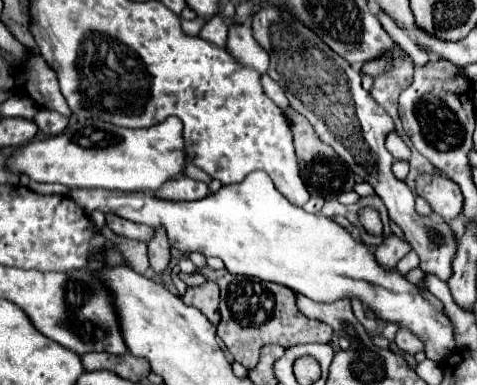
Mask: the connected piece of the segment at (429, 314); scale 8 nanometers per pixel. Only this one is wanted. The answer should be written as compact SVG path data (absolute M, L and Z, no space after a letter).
M263 171L249 173L241 183L235 185L223 185L217 193L209 193L205 199L199 201L165 201L151 193L119 193L119 191L107 191L107 189L71 189L67 193L69 199L75 199L91 215L91 211L103 211L113 213L121 219L133 221L133 223L145 223L149 227L163 227L167 233L167 241L171 247L179 249L181 253L193 253L199 251L205 257L219 257L227 271L235 275L251 275L259 277L263 281L273 281L279 285L285 285L297 293L303 293L305 297L319 301L319 303L331 303L335 299L351 299L359 297L365 307L369 307L377 317L385 321L393 321L399 327L411 329L421 341L425 343L425 355L433 361L445 361L451 349L455 349L453 341L453 325L445 317L441 301L431 295L429 291L421 291L417 285L409 283L397 269L383 269L375 257L369 253L369 249L353 239L341 225L331 221L329 217L323 217L319 213L307 213L301 207L291 205L273 185L271 177Z

